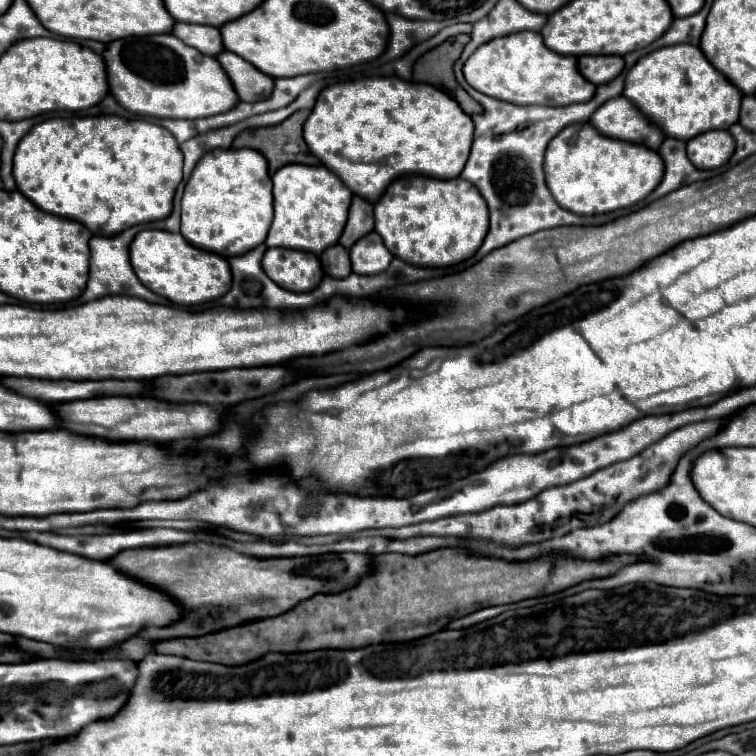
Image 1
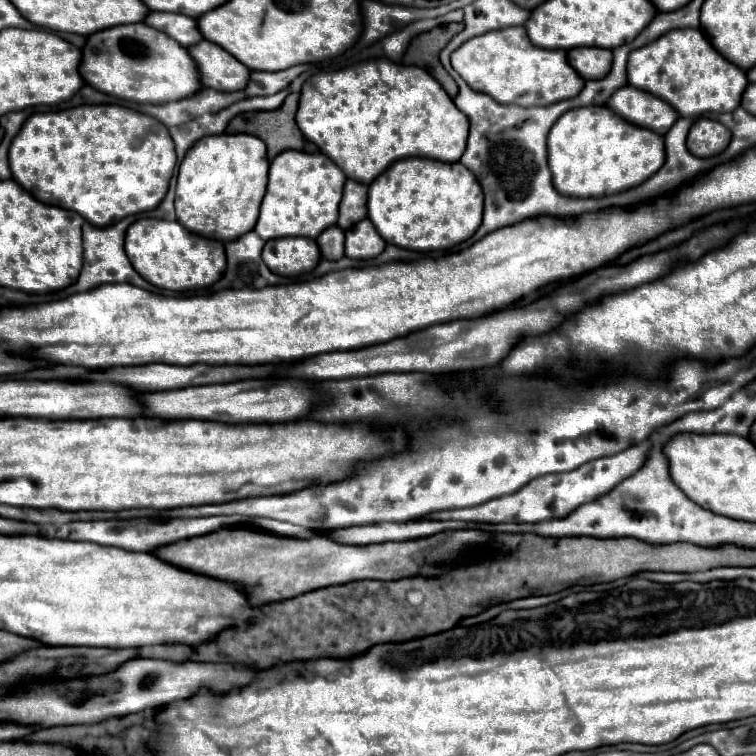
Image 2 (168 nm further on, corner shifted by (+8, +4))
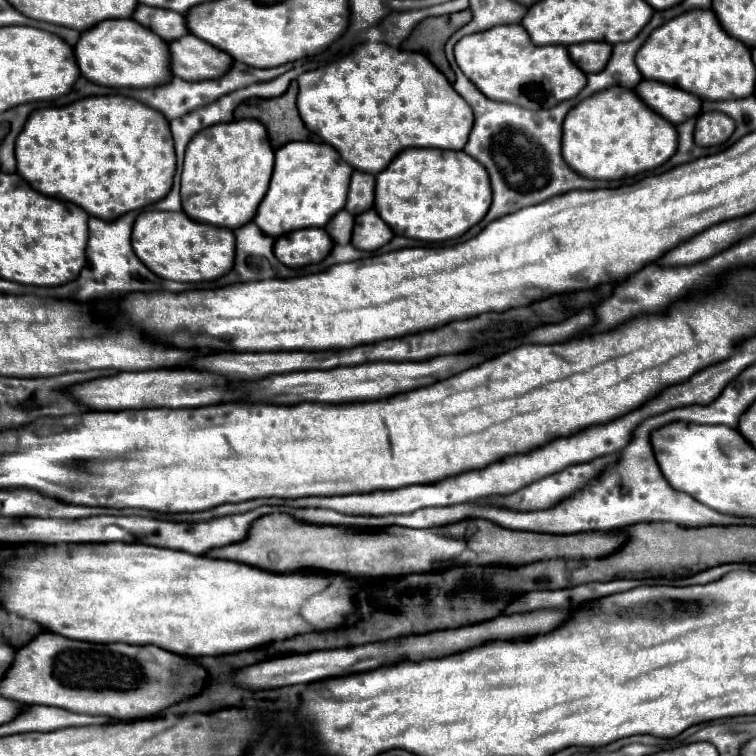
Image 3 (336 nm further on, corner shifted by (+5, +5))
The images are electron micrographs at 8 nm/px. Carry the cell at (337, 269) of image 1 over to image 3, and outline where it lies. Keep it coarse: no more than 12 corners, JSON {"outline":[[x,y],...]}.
{"outline":[[340,210],[326,232],[336,244],[350,244],[354,218]]}

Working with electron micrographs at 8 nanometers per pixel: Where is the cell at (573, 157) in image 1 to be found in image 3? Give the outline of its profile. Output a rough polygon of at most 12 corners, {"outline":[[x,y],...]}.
{"outline":[[620,86],[564,118],[562,158],[590,180],[662,166],[676,128]]}

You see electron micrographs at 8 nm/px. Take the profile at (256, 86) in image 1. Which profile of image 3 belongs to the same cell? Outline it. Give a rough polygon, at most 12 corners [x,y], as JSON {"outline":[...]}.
{"outline":[[194,34],[170,42],[172,74],[188,82],[220,78],[224,50]]}

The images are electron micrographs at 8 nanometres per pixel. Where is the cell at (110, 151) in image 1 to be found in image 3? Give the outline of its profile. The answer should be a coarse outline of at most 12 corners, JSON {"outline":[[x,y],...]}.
{"outline":[[126,96],[34,110],[18,174],[116,220],[160,202],[168,120]]}

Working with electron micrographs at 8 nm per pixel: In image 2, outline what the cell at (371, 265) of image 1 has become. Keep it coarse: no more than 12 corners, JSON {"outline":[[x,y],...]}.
{"outline":[[369,219],[345,233],[345,255],[373,259],[385,241]]}

